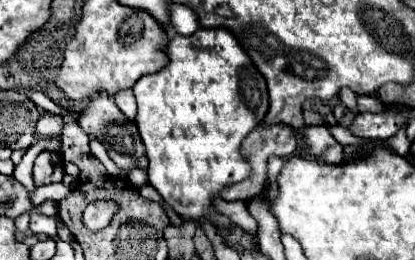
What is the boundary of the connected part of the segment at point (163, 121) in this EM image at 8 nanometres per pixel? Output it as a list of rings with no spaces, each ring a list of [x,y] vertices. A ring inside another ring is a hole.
[[[199,28],[191,36],[175,34],[165,46],[165,52],[169,56],[169,64],[155,74],[141,76],[133,86],[137,98],[135,122],[149,158],[149,184],[183,220],[207,220],[215,226],[217,234],[227,236],[233,232],[235,224],[215,208],[213,200],[223,188],[247,180],[253,174],[251,164],[241,154],[241,142],[267,114],[269,98],[265,80],[261,80],[257,70],[253,70],[249,56],[241,50],[237,38],[233,38],[229,30]]]

